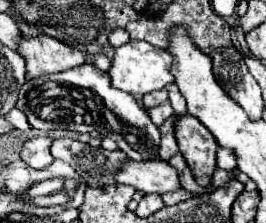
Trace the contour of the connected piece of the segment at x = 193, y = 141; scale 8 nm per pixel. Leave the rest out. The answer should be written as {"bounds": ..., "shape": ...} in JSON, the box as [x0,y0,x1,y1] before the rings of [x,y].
{"bounds":[174,114,216,186],"shape":[[[188,114],[174,122],[174,130],[178,148],[192,170],[194,180],[200,186],[208,186],[216,168],[216,140],[212,140],[210,132],[204,128],[204,124],[200,124],[200,120]]]}

